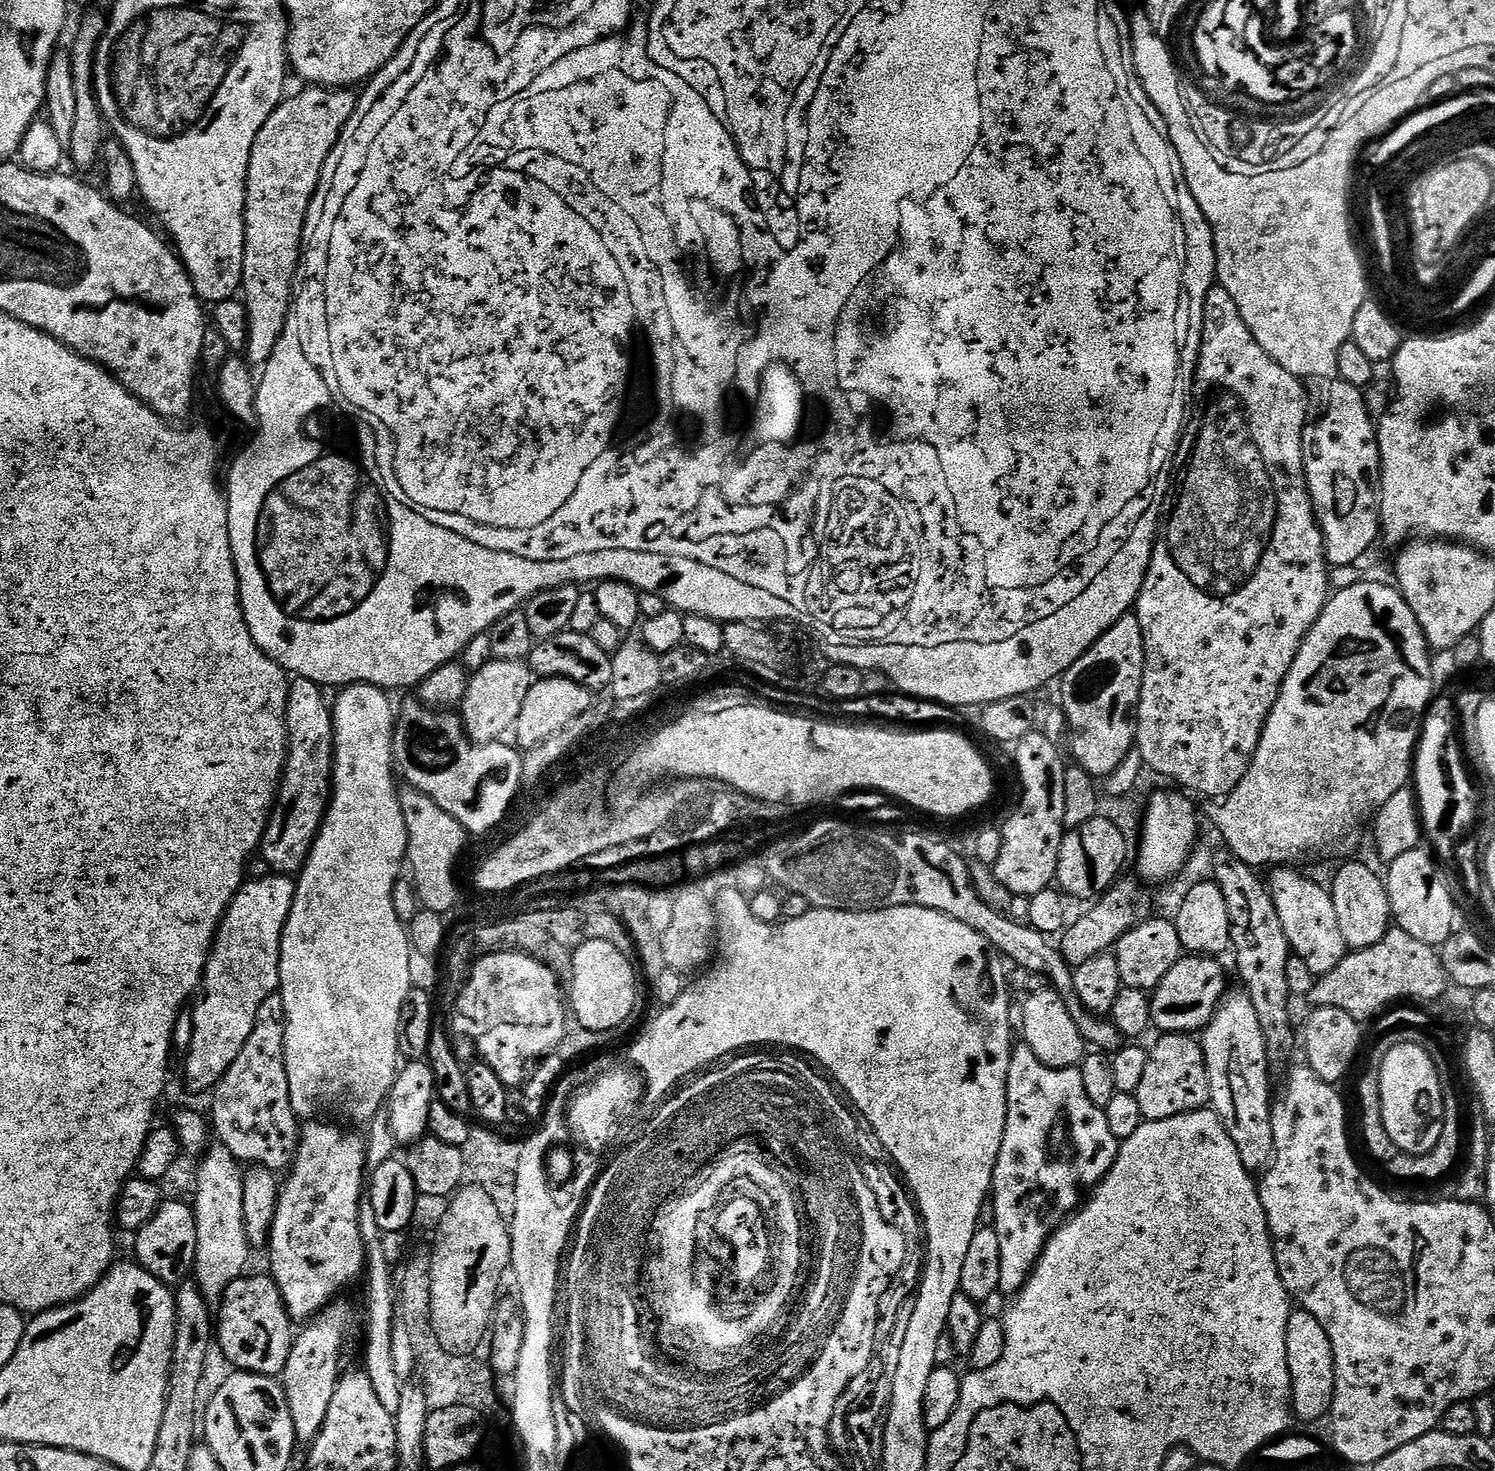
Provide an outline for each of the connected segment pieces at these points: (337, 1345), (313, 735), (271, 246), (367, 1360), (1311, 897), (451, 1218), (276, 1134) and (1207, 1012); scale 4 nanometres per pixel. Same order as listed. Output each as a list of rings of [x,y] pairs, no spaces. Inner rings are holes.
[[[341,1302],[329,1305],[323,1312],[312,1317],[295,1333],[290,1358],[286,1358],[284,1371],[278,1379],[284,1387],[286,1406],[290,1406],[290,1418],[294,1418],[294,1434],[300,1446],[311,1446],[326,1422],[334,1390],[342,1375],[340,1355],[344,1352],[344,1319],[348,1314]]]
[[[293,679],[288,686],[288,760],[284,763],[284,777],[280,780],[280,792],[276,796],[276,803],[272,806],[272,814],[268,817],[268,825],[260,839],[259,855],[264,855],[264,860],[269,864],[271,871],[276,874],[296,874],[304,867],[316,835],[320,833],[320,827],[324,821],[324,815],[328,813],[328,801],[332,798],[332,743],[334,742],[334,726],[332,725],[332,709],[330,700],[327,700],[325,689],[321,685],[309,680]]]
[[[308,86],[303,90],[276,107],[266,126],[258,130],[250,150],[244,199],[242,299],[248,311],[246,359],[253,366],[267,365],[278,338],[282,338],[298,280],[307,212],[326,160],[358,107],[357,93],[347,88]]]
[[[366,1198],[360,1201],[359,1216],[360,1233],[364,1244],[366,1281],[368,1280],[368,1341],[364,1344],[364,1364],[362,1364],[362,1368],[363,1371],[367,1372],[370,1383],[374,1386],[374,1394],[378,1394],[382,1406],[386,1406],[386,1410],[396,1413],[402,1382],[398,1378],[397,1372],[394,1371],[394,1358],[392,1357],[390,1342],[398,1316],[398,1296],[395,1291],[392,1293],[392,1268],[388,1265],[385,1237],[375,1221],[374,1208]]]
[[[1276,866],[1271,872],[1272,877],[1266,880],[1268,892],[1274,898],[1274,910],[1278,910],[1282,930],[1286,930],[1289,948],[1295,956],[1302,958],[1302,962],[1306,962],[1310,974],[1330,974],[1330,970],[1334,970],[1334,966],[1338,966],[1350,951],[1346,938],[1342,938],[1342,929],[1338,927],[1331,891],[1292,866]]]
[[[469,1183],[461,1187],[447,1201],[445,1216],[439,1228],[439,1245],[432,1260],[430,1270],[430,1300],[431,1300],[431,1335],[436,1335],[435,1343],[441,1353],[447,1353],[452,1358],[464,1358],[476,1352],[477,1341],[485,1341],[483,1331],[489,1325],[489,1309],[492,1304],[492,1294],[495,1292],[496,1280],[499,1279],[501,1268],[508,1260],[508,1249],[512,1246],[510,1227],[502,1220],[493,1198],[486,1190],[476,1184]]]
[[[279,994],[266,998],[262,1010],[258,1010],[258,1022],[254,1022],[254,1034],[246,1038],[242,1054],[234,1058],[234,1066],[226,1070],[224,1077],[216,1083],[211,1093],[212,1114],[210,1124],[219,1143],[234,1154],[234,1158],[244,1166],[268,1168],[277,1174],[291,1168],[300,1144],[301,1121],[294,1106],[290,1106],[290,1082],[286,1078],[286,1054],[284,1053],[284,1003]]]
[[[1195,954],[1181,955],[1170,974],[1151,993],[1150,1014],[1152,1028],[1160,1034],[1183,1032],[1185,1034],[1203,1033],[1204,1027],[1212,1021],[1212,1016],[1220,1004],[1220,999],[1229,991],[1230,984],[1224,977],[1224,968],[1219,959]]]

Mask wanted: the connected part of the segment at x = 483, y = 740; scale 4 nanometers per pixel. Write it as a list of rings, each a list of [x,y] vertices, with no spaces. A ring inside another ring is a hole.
[[[493,658],[477,672],[471,673],[468,689],[458,708],[470,740],[483,745],[499,741],[503,732],[515,725],[518,714],[522,714],[522,702],[526,702],[526,694],[530,694],[533,683],[532,671],[523,660]]]

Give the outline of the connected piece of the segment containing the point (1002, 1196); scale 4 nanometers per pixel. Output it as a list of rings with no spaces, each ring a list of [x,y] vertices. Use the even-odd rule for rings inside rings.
[[[1023,1042],[1012,1049],[1006,1102],[1006,1130],[1002,1134],[1002,1150],[998,1150],[998,1162],[992,1175],[990,1208],[996,1211],[994,1227],[998,1234],[998,1246],[1002,1246],[1000,1292],[1012,1298],[1022,1291],[1024,1283],[1031,1278],[1052,1233],[1081,1207],[1086,1194],[1104,1181],[1118,1158],[1121,1141],[1116,1140],[1109,1129],[1104,1109],[1094,1106],[1094,1102],[1086,1098],[1079,1067],[1046,1066],[1038,1062],[1034,1050]]]

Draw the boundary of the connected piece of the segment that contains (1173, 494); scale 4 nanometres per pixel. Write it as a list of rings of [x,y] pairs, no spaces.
[[[1219,286],[1206,294],[1196,378],[1201,385],[1205,384],[1210,391],[1216,392],[1216,397],[1208,408],[1208,421],[1189,423],[1185,435],[1178,436],[1178,442],[1174,442],[1175,450],[1168,469],[1169,477],[1172,476],[1174,482],[1167,487],[1158,508],[1161,518],[1156,543],[1152,545],[1152,561],[1140,597],[1134,605],[1134,615],[1138,618],[1144,635],[1144,677],[1140,707],[1134,713],[1134,748],[1140,753],[1149,773],[1157,772],[1168,780],[1177,780],[1181,784],[1179,787],[1189,793],[1201,792],[1204,796],[1226,798],[1238,786],[1238,782],[1242,782],[1246,770],[1251,766],[1252,756],[1256,753],[1260,735],[1278,698],[1280,687],[1284,685],[1286,674],[1302,642],[1308,637],[1308,631],[1312,629],[1314,622],[1318,622],[1324,605],[1330,599],[1330,565],[1324,555],[1324,535],[1320,532],[1316,511],[1312,508],[1308,480],[1304,477],[1304,430],[1310,423],[1308,396],[1303,388],[1305,385],[1301,377],[1278,366],[1278,362],[1274,362],[1274,358],[1270,358],[1270,354],[1266,354],[1266,350],[1258,346],[1254,334],[1250,334],[1246,322],[1242,322],[1238,302],[1230,298],[1230,290]]]

